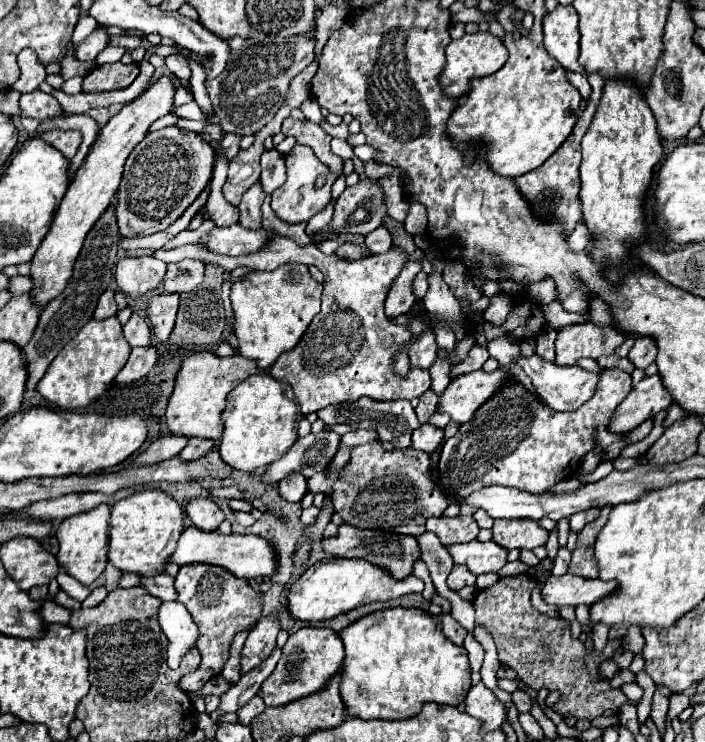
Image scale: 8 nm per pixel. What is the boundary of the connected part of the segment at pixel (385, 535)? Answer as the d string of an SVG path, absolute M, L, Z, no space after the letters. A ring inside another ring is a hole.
M340 524L338 536L336 538L326 538L322 540L322 546L328 554L342 556L342 558L362 558L372 562L374 566L386 570L392 578L404 580L412 574L414 562L420 560L420 546L416 538L412 536L400 536L400 534L390 534L390 532L376 532L376 530L358 530L358 528L348 528L348 524Z

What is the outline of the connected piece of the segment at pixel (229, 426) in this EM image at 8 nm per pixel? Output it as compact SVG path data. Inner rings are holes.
M254 374L228 394L228 404L222 412L224 432L218 440L220 458L236 470L254 472L278 460L296 442L296 424L302 420L300 406L294 402L294 392L288 384L272 380L268 374Z

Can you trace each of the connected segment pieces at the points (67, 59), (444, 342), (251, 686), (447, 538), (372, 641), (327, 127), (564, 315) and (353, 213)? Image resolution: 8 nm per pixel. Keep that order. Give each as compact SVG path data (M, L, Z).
M69 42L67 53L60 62L60 74L65 81L76 76L85 77L97 66L94 61L80 62L74 59L72 47L72 42Z
M438 328L435 332L436 342L439 348L446 348L446 350L452 350L454 348L454 342L456 338L452 336L452 332L446 328Z
M274 648L272 656L264 664L260 664L260 668L254 668L252 672L248 672L248 676L242 676L224 696L220 696L220 700L222 700L220 708L216 712L212 712L210 718L214 722L218 722L218 718L222 714L226 714L226 712L238 712L238 708L242 708L258 692L260 684L272 674L272 670L276 668L280 656L282 656L282 650Z
M472 516L430 518L426 528L430 532L434 532L444 546L472 542L472 540L476 540L476 536L480 532Z
M400 606L378 610L358 618L356 622L340 630L338 636L342 638L342 644L346 648L344 672L340 680L340 696L344 700L344 708L348 710L346 714L352 718L362 718L362 720L414 718L416 714L420 714L426 702L458 706L466 698L472 686L466 650L462 646L452 644L442 634L440 618L424 610L400 608Z
M324 118L321 126L332 138L335 138L336 136L337 138L346 142L346 138L348 138L349 134L348 125L346 123L341 122L337 126L332 126Z
M552 302L548 306L544 306L544 318L546 318L546 324L552 326L554 330L560 330L568 324L580 324L580 322L586 322L586 318L578 316L578 314L570 314L570 312L564 312L564 308L560 308L558 302Z
M360 180L356 186L348 186L342 196L338 198L336 206L334 206L334 216L330 220L328 226L320 228L318 232L314 232L310 236L312 242L322 242L322 240L330 240L334 236L340 236L340 234L370 234L374 228L382 226L384 224L384 218L386 216L386 202L384 202L384 192L380 190L380 184L378 180Z

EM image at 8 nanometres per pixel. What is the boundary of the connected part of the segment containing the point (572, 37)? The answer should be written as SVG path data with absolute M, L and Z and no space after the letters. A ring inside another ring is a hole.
M556 6L544 18L544 48L566 70L584 74L584 66L578 62L580 32L578 16L572 6Z

